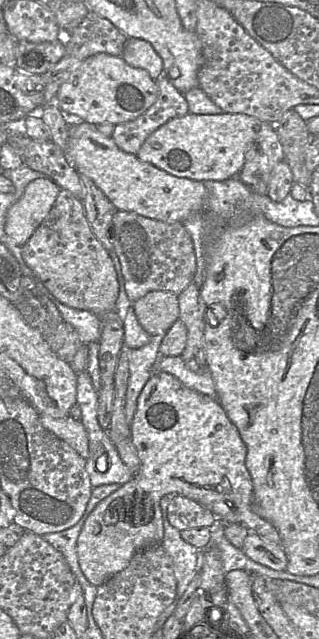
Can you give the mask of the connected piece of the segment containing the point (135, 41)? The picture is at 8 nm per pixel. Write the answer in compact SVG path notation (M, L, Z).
M128 37L122 57L130 66L146 70L154 80L164 74L161 56L144 39Z

